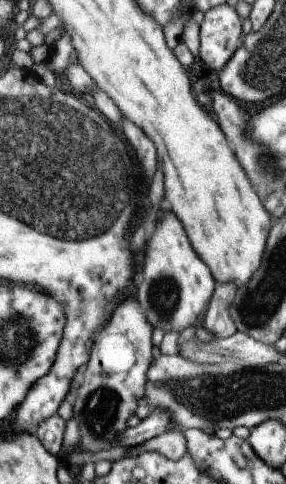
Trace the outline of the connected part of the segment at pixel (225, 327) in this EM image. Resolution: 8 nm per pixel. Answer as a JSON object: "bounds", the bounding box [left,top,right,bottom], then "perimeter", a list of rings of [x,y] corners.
{"bounds":[201,282,237,340],"perimeter":[[[233,282],[215,284],[213,294],[204,314],[201,327],[212,332],[215,339],[223,340],[237,331],[229,318],[229,304],[233,300],[236,288]]]}

